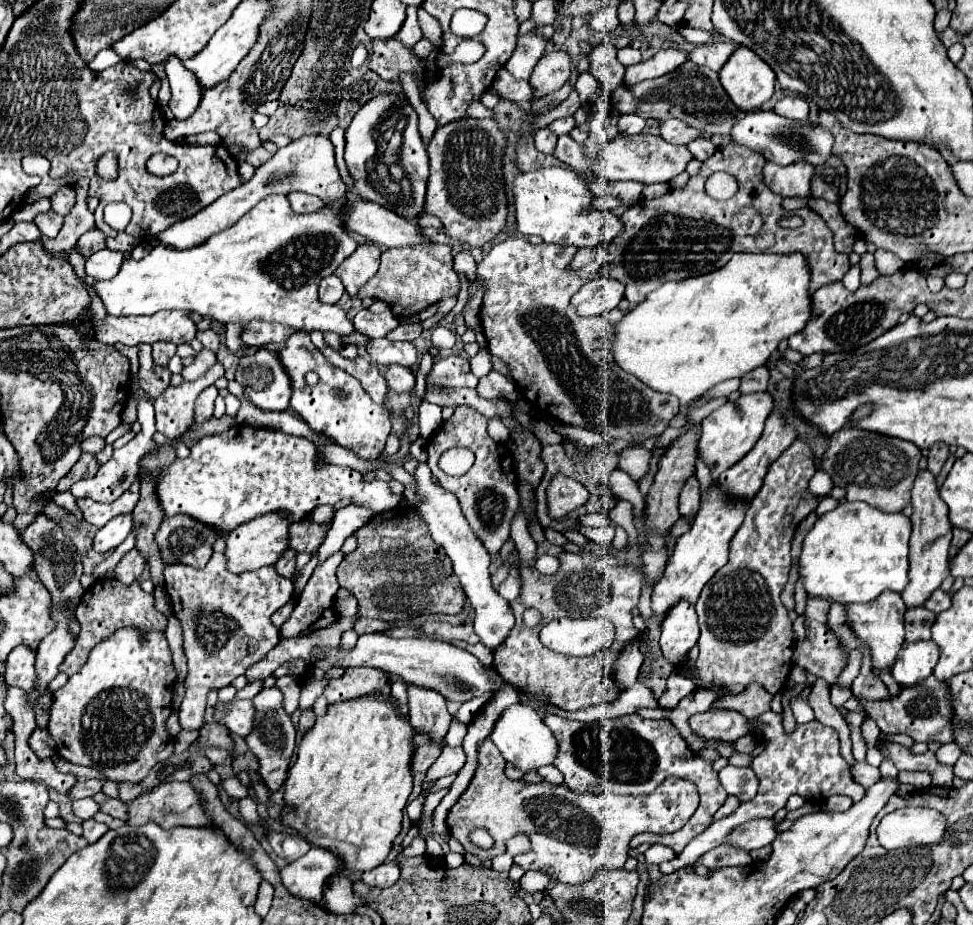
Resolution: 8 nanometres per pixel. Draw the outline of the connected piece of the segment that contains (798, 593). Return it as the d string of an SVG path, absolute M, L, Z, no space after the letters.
M799 577L797 582L795 583L794 599L795 599L795 611L802 616L806 607L806 600L807 600L807 594L803 587L802 577Z

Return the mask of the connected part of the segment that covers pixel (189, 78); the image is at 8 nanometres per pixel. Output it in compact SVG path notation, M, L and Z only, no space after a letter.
M175 55L167 57L165 61L165 73L171 85L171 101L169 101L169 109L175 115L175 119L185 119L189 117L201 99L201 89L199 89L199 81L195 81L195 75L185 69L183 61Z

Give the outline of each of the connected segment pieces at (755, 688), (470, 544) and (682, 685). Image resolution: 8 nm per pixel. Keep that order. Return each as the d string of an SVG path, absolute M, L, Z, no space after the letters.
M747 685L745 691L737 695L727 695L721 701L713 703L713 707L725 707L725 709L735 709L743 713L745 717L759 717L761 713L771 709L773 695L767 693L761 685Z
M427 463L417 465L417 469L413 471L413 479L415 479L415 495L419 501L413 505L413 503L409 503L407 497L403 497L401 503L415 509L419 513L419 517L423 517L433 541L439 543L451 557L453 571L459 577L459 583L475 609L475 623L473 623L475 633L479 635L481 643L487 649L495 651L509 637L509 633L515 625L515 617L511 613L509 603L503 601L503 597L499 597L491 585L491 573L489 573L491 557L489 557L487 549L483 549L483 543L475 537L475 533L471 533L471 527L467 525L467 519L463 517L461 509L459 509L457 497L453 493L447 493L441 485L433 483L433 475L431 475L431 469Z
M671 675L667 681L667 691L661 695L661 707L665 709L673 709L685 695L689 695L697 685L681 675Z

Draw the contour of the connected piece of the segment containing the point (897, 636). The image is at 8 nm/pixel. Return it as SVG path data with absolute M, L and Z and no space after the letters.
M883 593L879 599L871 603L855 603L855 605L843 605L847 609L847 619L851 625L851 631L855 633L857 641L867 645L871 651L871 667L873 675L879 677L883 671L889 671L891 665L895 665L897 653L905 643L905 629L903 629L903 613L905 613L905 603L899 593Z

